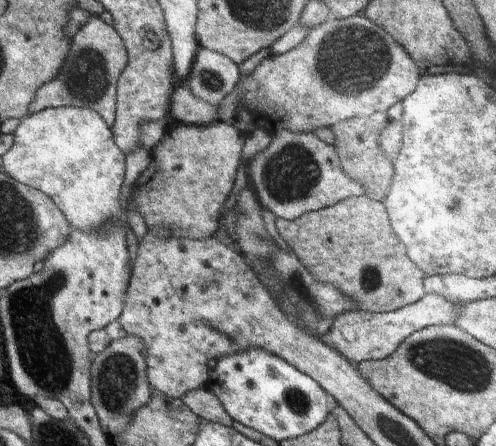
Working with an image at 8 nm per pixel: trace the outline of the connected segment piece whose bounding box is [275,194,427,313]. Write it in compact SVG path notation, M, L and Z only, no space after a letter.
M368 196L347 198L332 206L309 212L289 221L277 217L275 227L290 246L298 260L315 276L317 281L333 284L345 297L349 297L360 311L387 313L415 303L427 294L423 283L425 274L406 256L404 246L394 236L386 208Z

